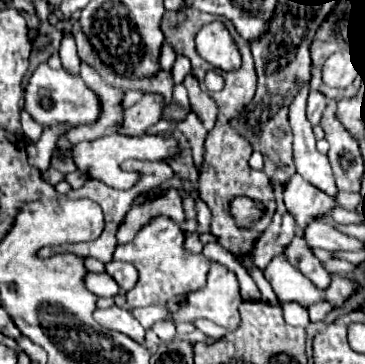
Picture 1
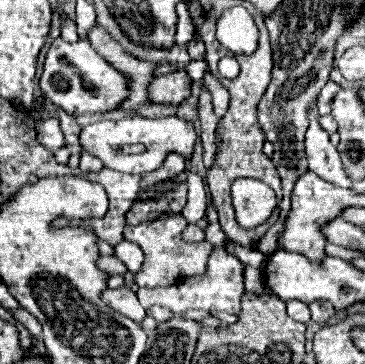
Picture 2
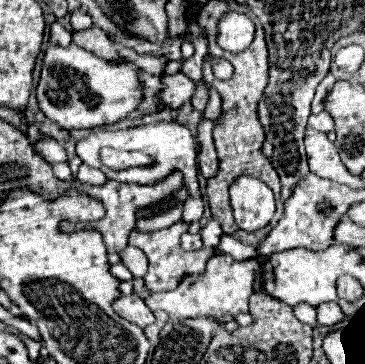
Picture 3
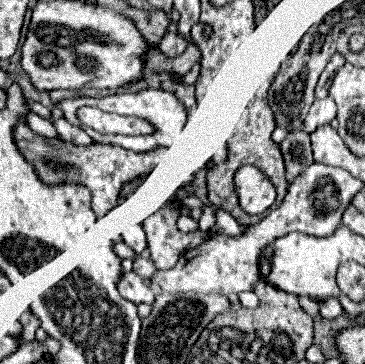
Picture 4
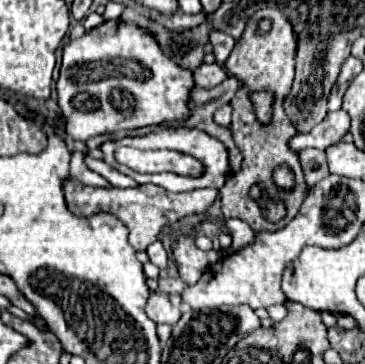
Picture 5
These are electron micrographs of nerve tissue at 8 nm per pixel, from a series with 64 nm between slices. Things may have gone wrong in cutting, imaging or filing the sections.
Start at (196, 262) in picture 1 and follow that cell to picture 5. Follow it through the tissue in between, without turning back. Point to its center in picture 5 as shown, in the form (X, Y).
(191, 262)

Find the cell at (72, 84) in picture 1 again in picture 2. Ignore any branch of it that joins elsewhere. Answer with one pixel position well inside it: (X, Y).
(75, 79)

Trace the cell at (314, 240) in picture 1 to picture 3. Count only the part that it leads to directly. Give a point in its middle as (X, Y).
(354, 236)

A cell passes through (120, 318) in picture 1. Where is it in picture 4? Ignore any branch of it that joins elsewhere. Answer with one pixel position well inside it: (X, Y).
(133, 288)

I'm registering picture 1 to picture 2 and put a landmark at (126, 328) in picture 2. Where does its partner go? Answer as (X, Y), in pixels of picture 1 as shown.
(128, 347)

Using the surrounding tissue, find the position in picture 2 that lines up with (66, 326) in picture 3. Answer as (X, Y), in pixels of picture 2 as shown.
(62, 317)

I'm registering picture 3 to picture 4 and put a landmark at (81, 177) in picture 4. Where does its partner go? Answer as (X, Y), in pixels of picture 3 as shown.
(99, 218)

